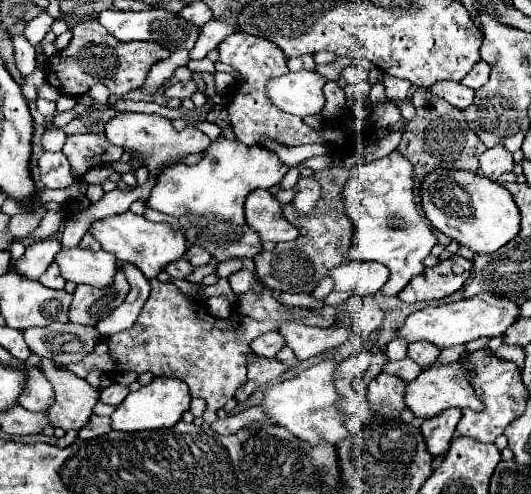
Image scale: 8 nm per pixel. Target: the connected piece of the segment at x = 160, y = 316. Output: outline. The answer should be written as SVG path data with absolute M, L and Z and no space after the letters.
M158 279L150 281L152 291L150 297L140 313L140 317L136 319L136 323L116 335L104 337L96 343L94 351L88 353L84 359L80 359L78 363L70 363L70 365L58 365L60 369L72 371L74 375L86 379L86 375L90 371L100 371L100 373L122 373L122 371L136 371L136 373L144 373L144 371L152 371L156 377L164 375L164 377L176 377L180 381L184 381L190 387L190 397L200 397L206 401L206 411L204 411L204 421L206 423L214 423L218 419L218 409L224 407L224 403L228 399L234 397L234 391L246 381L246 359L244 355L250 353L250 341L266 331L276 331L280 321L296 321L296 323L306 323L306 325L316 325L316 327L330 327L336 321L338 315L338 307L322 307L320 313L312 313L308 309L290 309L280 305L274 297L272 291L268 287L264 287L264 291L260 293L246 293L240 295L238 305L234 307L234 313L230 319L220 321L214 319L208 312L206 305L202 305L199 301L192 301L186 295L180 293L180 289L174 283L162 283Z

